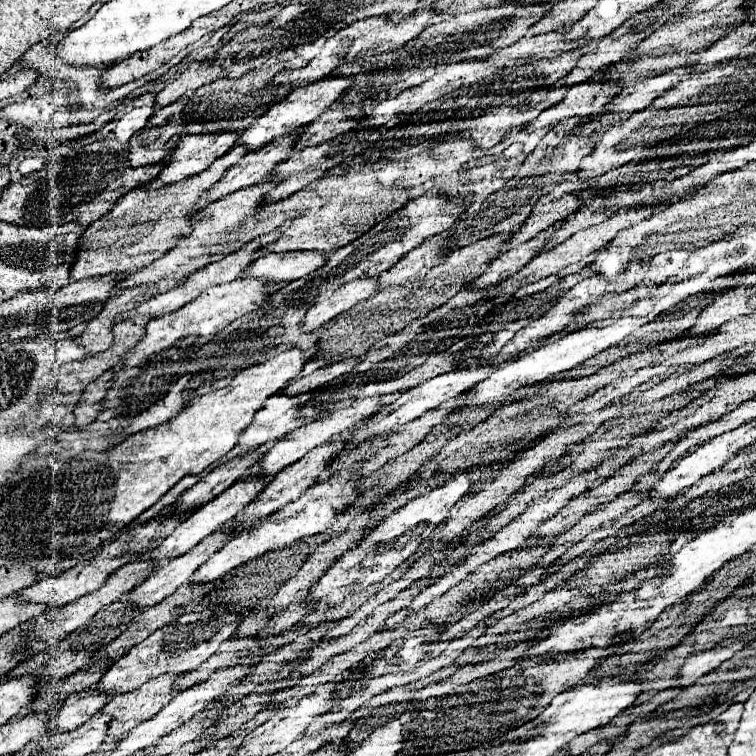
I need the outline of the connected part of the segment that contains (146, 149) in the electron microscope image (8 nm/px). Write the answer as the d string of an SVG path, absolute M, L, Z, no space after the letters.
M162 124L152 128L142 128L130 140L130 166L146 166L162 162L180 140L178 124Z

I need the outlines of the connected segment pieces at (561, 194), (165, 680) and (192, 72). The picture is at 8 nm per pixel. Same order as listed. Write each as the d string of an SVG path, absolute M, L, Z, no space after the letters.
M594 178L586 180L586 182L562 182L550 194L544 194L534 204L526 222L514 232L514 236L510 236L510 244L506 244L506 250L512 250L512 248L536 238L538 232L546 230L554 222L564 220L566 216L576 212L578 210L576 194L588 186L594 186L594 184L596 184Z
M164 674L142 684L132 692L114 696L106 704L106 708L102 708L102 712L110 712L110 716L114 716L114 720L110 720L108 740L126 734L138 722L144 722L152 718L156 712L160 712L162 706L166 706L172 700L170 694L174 692L174 680L174 674Z
M194 62L192 66L188 66L188 70L184 70L178 78L167 84L164 90L156 92L154 104L168 106L168 104L176 102L178 98L196 91L200 86L214 82L220 76L224 76L220 66L214 66L210 62Z

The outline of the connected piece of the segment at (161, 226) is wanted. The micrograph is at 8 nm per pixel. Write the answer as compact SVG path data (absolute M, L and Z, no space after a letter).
M234 146L226 156L220 156L206 172L196 174L192 178L166 184L156 192L146 192L142 188L126 192L108 214L100 220L92 222L84 234L80 236L76 260L70 268L70 282L78 282L82 278L98 278L98 276L118 276L120 272L132 274L142 266L142 256L148 252L162 254L176 246L178 238L190 232L190 216L198 212L194 208L196 200L208 190L214 182L218 182L226 168L236 164L240 156L246 154L246 148Z

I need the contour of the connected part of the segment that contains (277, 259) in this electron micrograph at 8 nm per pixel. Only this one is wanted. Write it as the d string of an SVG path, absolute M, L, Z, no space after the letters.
M270 252L244 268L242 276L256 276L256 280L278 280L278 282L290 282L296 278L302 278L314 268L320 268L326 262L326 254L320 252Z

